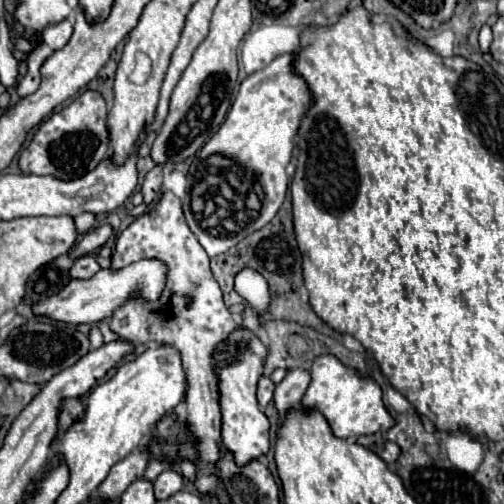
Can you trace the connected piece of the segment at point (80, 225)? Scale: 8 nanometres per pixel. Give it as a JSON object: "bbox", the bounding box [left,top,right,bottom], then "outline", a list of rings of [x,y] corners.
{"bbox":[75,212,95,234],"outline":[[[91,212],[79,214],[79,216],[75,216],[75,224],[81,234],[87,234],[95,226],[95,214],[91,214]]]}

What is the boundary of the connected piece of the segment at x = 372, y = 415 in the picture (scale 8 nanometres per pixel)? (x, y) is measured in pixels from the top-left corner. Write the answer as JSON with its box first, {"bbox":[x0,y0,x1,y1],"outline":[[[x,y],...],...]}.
{"bbox":[301,354,395,438],"outline":[[[331,354],[315,358],[309,372],[311,372],[313,380],[311,380],[301,404],[305,408],[319,410],[327,418],[327,422],[337,438],[385,432],[395,426],[395,418],[389,414],[389,410],[383,404],[381,386],[373,378],[359,376],[357,370],[341,364]]]}

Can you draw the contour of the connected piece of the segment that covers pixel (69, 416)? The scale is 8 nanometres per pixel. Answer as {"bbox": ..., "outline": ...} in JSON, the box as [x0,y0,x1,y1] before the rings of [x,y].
{"bbox":[59,398,85,430],"outline":[[[77,398],[65,400],[61,406],[61,414],[59,414],[61,430],[69,430],[77,420],[83,418],[83,414],[85,414],[85,408],[83,408],[81,400],[77,400]]]}

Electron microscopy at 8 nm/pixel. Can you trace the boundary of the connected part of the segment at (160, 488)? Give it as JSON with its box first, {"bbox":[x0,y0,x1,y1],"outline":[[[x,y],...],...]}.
{"bbox":[153,468,183,500],"outline":[[[167,468],[157,476],[153,486],[155,486],[155,498],[165,500],[183,488],[183,478],[173,468]]]}

